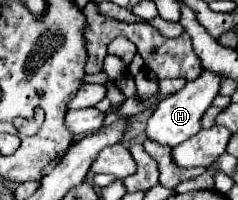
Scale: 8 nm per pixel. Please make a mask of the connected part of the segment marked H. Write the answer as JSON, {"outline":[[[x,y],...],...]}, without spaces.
{"outline":[[[203,71],[197,79],[189,81],[181,91],[165,97],[147,121],[147,139],[155,141],[159,145],[175,147],[175,145],[187,141],[189,137],[193,137],[195,133],[199,133],[201,117],[203,117],[205,109],[211,105],[213,97],[219,93],[219,81],[221,81],[219,75],[215,75],[211,71]]]}

